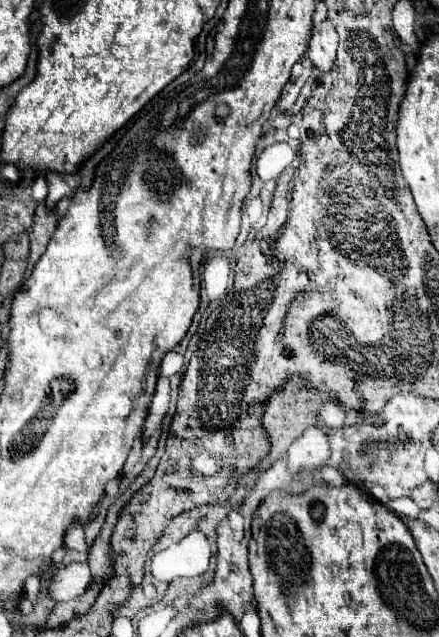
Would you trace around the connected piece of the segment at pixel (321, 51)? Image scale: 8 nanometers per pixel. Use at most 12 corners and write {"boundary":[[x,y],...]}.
{"boundary":[[332,22],[314,26],[308,58],[322,72],[336,62],[338,34]]}

